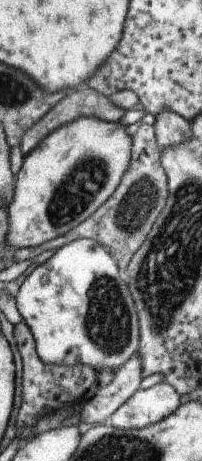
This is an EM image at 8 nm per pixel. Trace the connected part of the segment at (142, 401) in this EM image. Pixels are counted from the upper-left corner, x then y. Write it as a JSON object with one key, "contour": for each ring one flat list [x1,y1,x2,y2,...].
{"contour":[[159,382,147,390,138,389,107,419,119,430,134,430,161,421,179,405,179,394,169,384]]}

